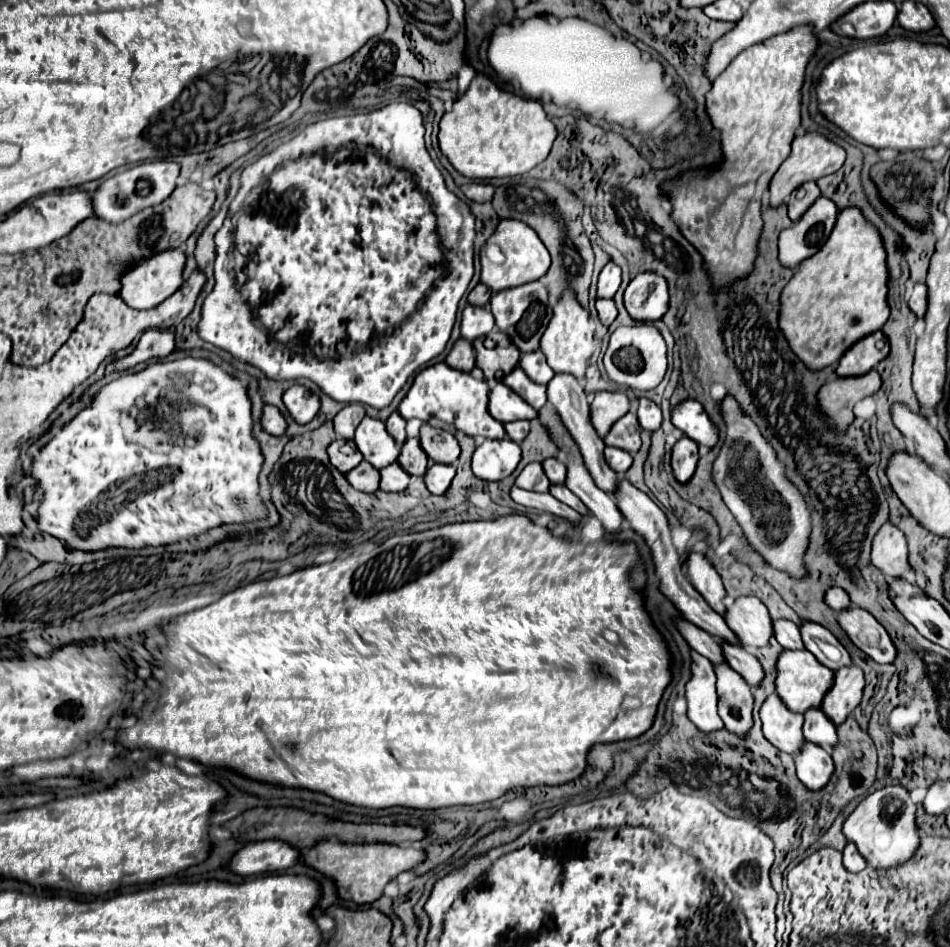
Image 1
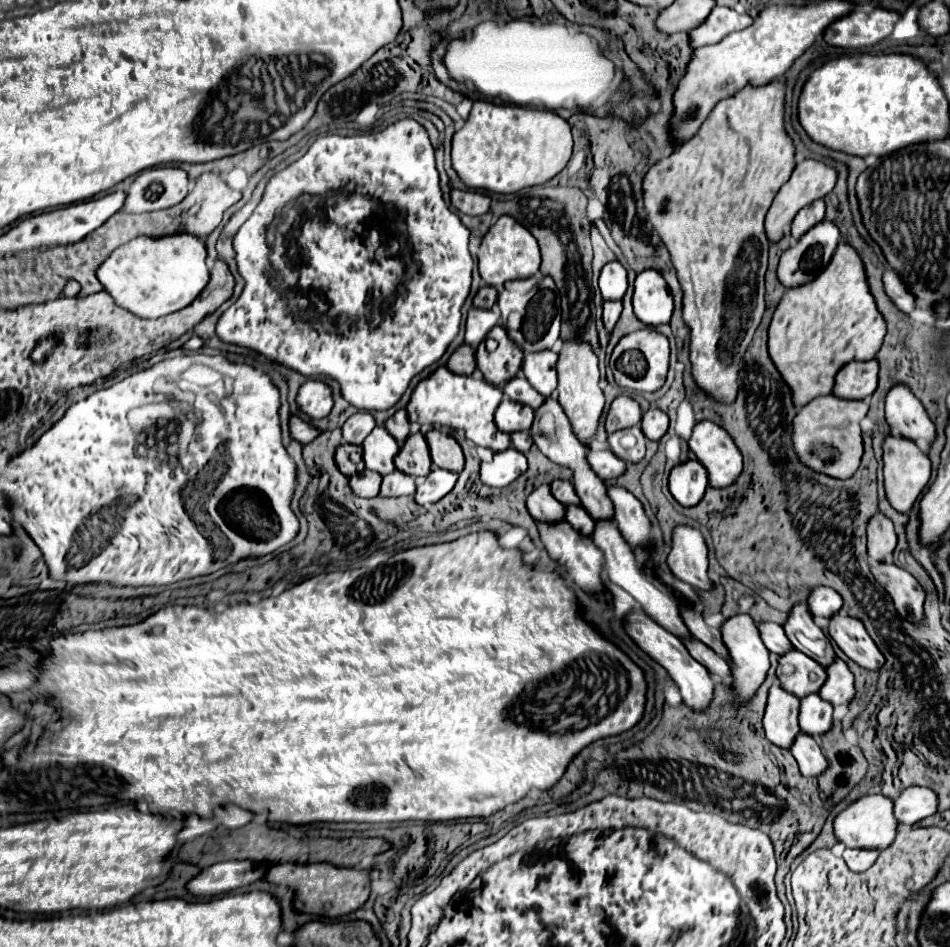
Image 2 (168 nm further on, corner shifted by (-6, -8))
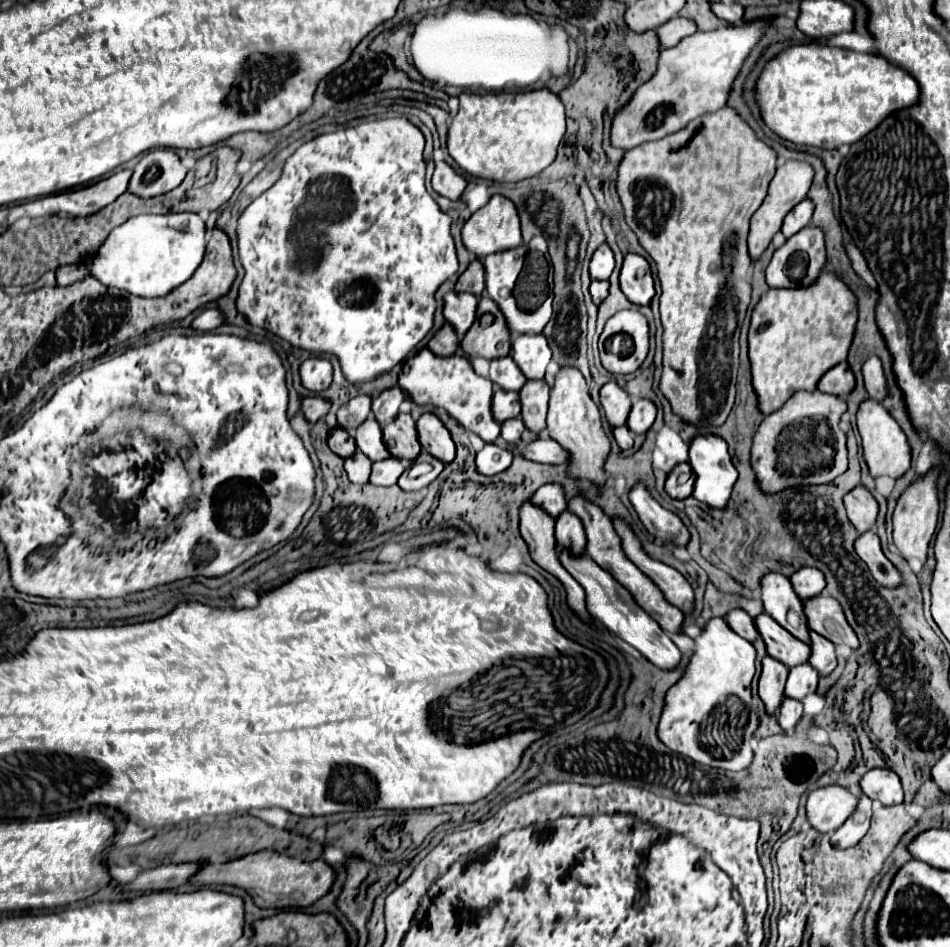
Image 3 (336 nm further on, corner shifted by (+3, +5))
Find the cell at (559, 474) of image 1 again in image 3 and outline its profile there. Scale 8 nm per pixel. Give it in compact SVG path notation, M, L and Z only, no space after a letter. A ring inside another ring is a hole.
M559 484L541 486L535 492L535 496L531 498L531 502L535 506L543 508L551 518L557 518L567 508L567 502L565 502L565 496L563 496L563 488Z

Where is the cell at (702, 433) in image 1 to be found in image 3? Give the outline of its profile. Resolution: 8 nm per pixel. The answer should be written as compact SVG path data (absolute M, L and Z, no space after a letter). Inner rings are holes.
M697 436L689 448L689 464L695 472L695 490L693 498L707 504L709 508L723 510L727 508L733 484L737 480L737 470L731 462L731 456L727 452L727 444L719 436Z

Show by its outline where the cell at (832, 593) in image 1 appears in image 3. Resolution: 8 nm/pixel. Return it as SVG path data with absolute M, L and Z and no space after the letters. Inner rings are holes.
M799 568L789 580L791 580L791 584L793 584L793 588L801 600L817 596L825 588L825 578L815 568Z

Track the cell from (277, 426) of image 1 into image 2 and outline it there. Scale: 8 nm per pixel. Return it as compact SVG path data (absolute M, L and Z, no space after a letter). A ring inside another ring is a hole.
M290 417L288 421L288 427L290 427L290 437L298 443L310 443L316 435L318 435L318 429L314 429L312 425L308 425L306 421L302 421L300 417Z

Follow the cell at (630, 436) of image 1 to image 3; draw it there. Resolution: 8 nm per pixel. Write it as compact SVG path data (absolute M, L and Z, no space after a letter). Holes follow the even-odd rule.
M627 426L615 428L615 430L613 430L613 436L615 436L615 440L617 440L617 444L619 444L621 450L629 450L629 448L633 446L633 436L631 436L631 432L627 430Z

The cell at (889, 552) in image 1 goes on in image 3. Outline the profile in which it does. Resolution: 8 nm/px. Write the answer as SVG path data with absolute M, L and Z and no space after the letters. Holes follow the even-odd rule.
M857 484L851 492L847 492L843 502L845 502L847 518L857 528L859 534L875 528L877 510L879 510L877 500L873 498L873 494L863 484Z

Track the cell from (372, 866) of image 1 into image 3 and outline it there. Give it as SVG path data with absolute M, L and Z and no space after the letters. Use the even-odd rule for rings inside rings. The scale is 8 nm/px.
M259 850L253 854L247 854L239 860L231 860L225 864L207 864L193 874L189 884L193 886L213 886L213 884L229 884L243 888L247 894L251 894L255 906L259 908L305 908L317 902L323 894L329 892L331 884L335 880L335 874L331 866L325 860L313 860L303 862L285 854L279 854L275 850Z

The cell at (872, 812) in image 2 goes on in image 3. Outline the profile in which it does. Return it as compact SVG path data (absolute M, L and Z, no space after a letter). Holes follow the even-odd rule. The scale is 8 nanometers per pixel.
M823 786L807 796L807 822L819 832L835 832L837 826L855 810L857 796L847 792L843 786Z

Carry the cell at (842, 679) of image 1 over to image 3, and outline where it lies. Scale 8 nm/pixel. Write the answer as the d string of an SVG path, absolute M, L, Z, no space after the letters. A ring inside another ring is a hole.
M809 632L809 640L811 640L809 642L809 646L811 646L809 664L813 668L817 668L819 674L823 674L823 676L831 674L835 670L835 666L837 666L833 644L827 638L823 638L823 636L815 634L815 632Z

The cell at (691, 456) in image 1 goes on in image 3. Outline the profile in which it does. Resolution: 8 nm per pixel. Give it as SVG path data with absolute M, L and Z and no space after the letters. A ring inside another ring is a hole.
M683 462L683 464L677 464L673 468L673 472L669 474L669 478L665 482L665 490L671 498L685 500L693 494L693 484L695 484L695 474L693 474L691 466L687 466L687 462Z

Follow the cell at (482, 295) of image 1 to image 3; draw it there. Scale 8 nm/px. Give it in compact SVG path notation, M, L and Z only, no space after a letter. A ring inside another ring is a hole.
M473 260L467 270L459 276L457 284L455 284L457 292L471 292L475 296L481 296L481 292L485 290L485 270L481 260Z

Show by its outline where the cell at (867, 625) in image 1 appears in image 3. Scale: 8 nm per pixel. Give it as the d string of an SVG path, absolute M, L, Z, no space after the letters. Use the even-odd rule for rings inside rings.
M813 596L803 602L803 612L807 618L809 630L825 636L833 644L845 644L851 650L857 648L859 640L855 638L855 632L851 626L847 626L847 620L843 618L841 604L831 596Z

